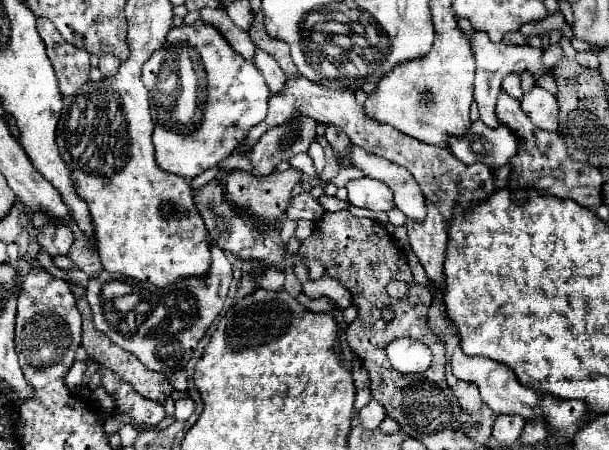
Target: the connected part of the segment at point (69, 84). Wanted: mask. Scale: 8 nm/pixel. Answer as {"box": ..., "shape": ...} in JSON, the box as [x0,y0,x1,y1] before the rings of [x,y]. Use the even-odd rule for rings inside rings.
{"box":[37,18,89,96],"shape":[[[45,18],[37,20],[37,28],[39,36],[45,42],[47,56],[53,62],[61,94],[73,96],[85,82],[89,82],[89,52],[65,42],[57,28]]]}

